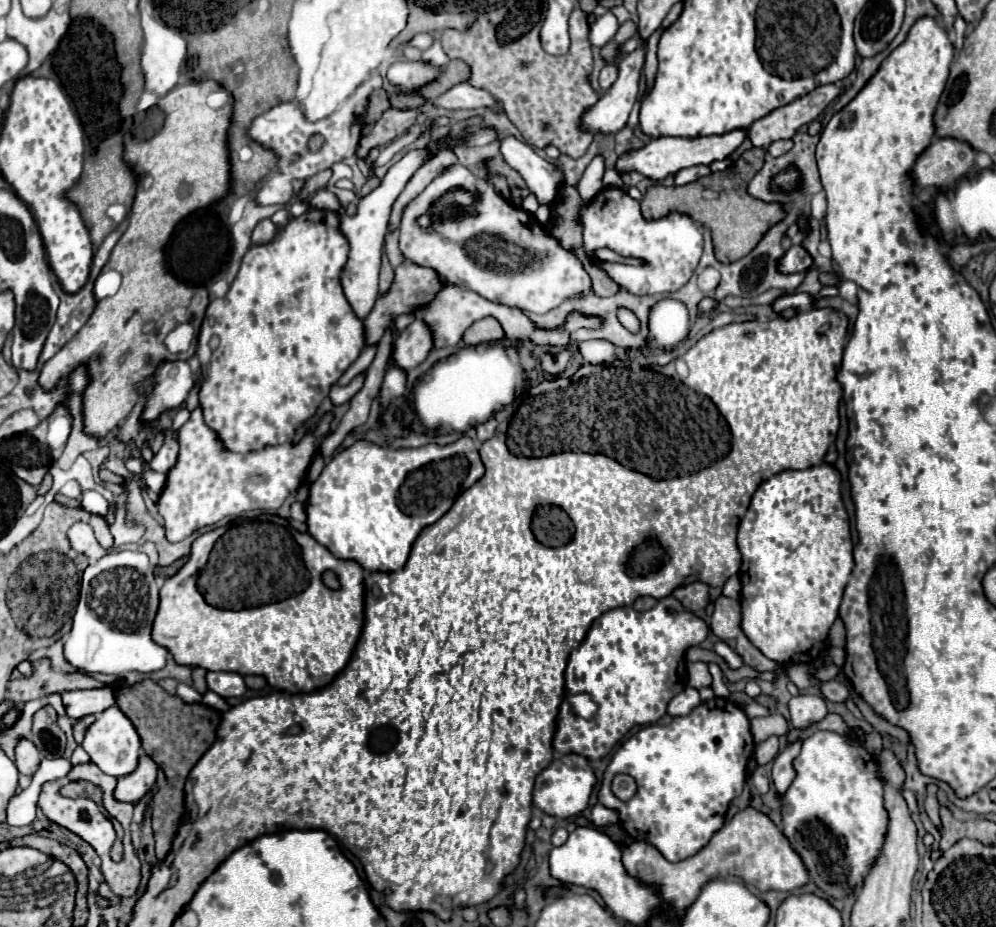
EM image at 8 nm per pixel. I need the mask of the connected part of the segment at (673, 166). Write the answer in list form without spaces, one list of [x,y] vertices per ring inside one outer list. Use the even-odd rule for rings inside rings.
[[[736,129],[724,135],[710,135],[710,137],[700,137],[694,141],[686,141],[682,137],[660,137],[660,139],[652,139],[648,145],[644,145],[638,151],[630,151],[626,155],[622,155],[616,163],[618,171],[640,171],[644,177],[654,179],[654,181],[662,181],[668,175],[676,175],[680,169],[686,167],[694,167],[694,165],[710,165],[714,161],[722,161],[728,155],[732,155],[738,145],[746,139],[746,131],[744,129]]]

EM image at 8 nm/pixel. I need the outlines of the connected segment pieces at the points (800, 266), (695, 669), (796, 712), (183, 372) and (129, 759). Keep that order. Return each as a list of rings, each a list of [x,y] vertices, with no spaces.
[[[799,244],[792,245],[778,262],[778,270],[783,274],[802,272],[813,266],[813,258]]]
[[[698,661],[698,663],[688,663],[688,685],[690,687],[712,687],[712,675],[708,671],[708,665]]]
[[[816,695],[792,697],[788,707],[790,707],[790,723],[796,729],[808,729],[828,715],[824,699]]]
[[[172,361],[172,363],[162,363],[158,367],[158,373],[154,373],[154,391],[146,403],[142,419],[150,421],[152,427],[156,425],[156,417],[166,411],[180,407],[190,389],[194,387],[192,371],[187,361]]]
[[[110,707],[110,709],[102,711],[100,715],[96,715],[96,721],[86,731],[82,747],[90,755],[92,763],[96,763],[106,775],[114,775],[114,777],[122,777],[122,775],[132,773],[136,769],[138,757],[142,753],[140,737],[136,733],[134,725],[118,707]]]

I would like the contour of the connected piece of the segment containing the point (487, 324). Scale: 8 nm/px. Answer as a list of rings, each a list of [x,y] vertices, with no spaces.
[[[484,317],[476,321],[474,325],[468,327],[464,333],[464,343],[466,345],[480,345],[480,343],[494,343],[504,339],[504,329],[494,317]]]

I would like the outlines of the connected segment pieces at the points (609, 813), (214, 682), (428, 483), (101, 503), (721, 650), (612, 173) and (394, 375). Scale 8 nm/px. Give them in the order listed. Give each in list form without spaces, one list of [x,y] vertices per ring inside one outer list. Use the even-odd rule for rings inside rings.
[[[597,803],[592,808],[590,821],[595,827],[602,828],[606,825],[617,823],[619,821],[619,817],[615,810],[608,809]]]
[[[226,671],[208,673],[206,681],[208,681],[208,689],[218,693],[220,697],[240,697],[246,691],[244,679],[238,673],[226,673]]]
[[[470,437],[438,447],[426,445],[420,449],[388,449],[366,441],[336,453],[324,467],[322,475],[312,483],[310,497],[304,503],[308,513],[308,533],[324,545],[334,557],[356,561],[366,573],[400,571],[408,561],[412,543],[426,525],[436,523],[452,505],[454,499],[484,475],[484,465]]]
[[[84,489],[82,491],[82,497],[80,497],[80,503],[82,507],[88,511],[88,513],[96,513],[96,515],[106,515],[106,509],[108,509],[108,503],[92,489]]]
[[[720,641],[720,643],[716,643],[714,645],[714,651],[726,661],[726,665],[730,667],[730,669],[740,669],[742,665],[744,665],[744,661],[742,661],[742,657],[730,647],[730,645],[726,645],[724,641]]]
[[[609,168],[605,170],[603,176],[603,185],[604,188],[618,187],[624,189],[624,183],[622,183],[622,179],[620,179],[620,175],[616,173],[616,169],[614,168]]]
[[[388,369],[384,375],[384,383],[380,389],[382,395],[382,405],[388,405],[388,401],[392,397],[400,397],[404,393],[404,385],[406,385],[406,375],[402,369]]]

